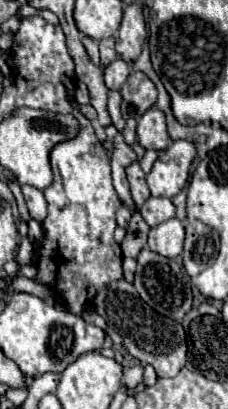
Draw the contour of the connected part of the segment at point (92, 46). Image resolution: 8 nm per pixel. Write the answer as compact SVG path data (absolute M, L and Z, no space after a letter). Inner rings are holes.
M82 36L82 44L86 46L86 52L90 56L90 60L100 66L100 56L98 56L98 42L94 38L88 38L88 36Z

